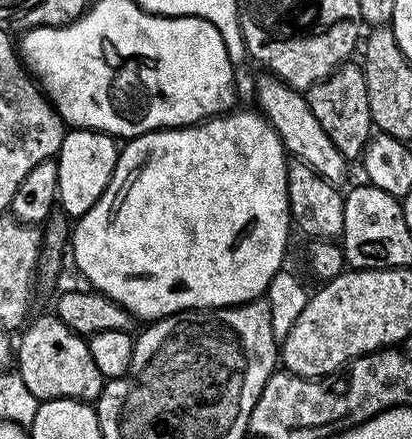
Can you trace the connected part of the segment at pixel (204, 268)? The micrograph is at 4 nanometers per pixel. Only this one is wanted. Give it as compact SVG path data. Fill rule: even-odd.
M238 109L212 117L198 125L189 125L182 129L157 129L153 133L130 138L119 150L109 187L105 187L101 199L97 199L97 203L93 203L93 207L74 222L70 230L69 253L70 256L71 253L75 256L75 265L79 268L80 275L88 281L86 284L94 292L104 293L106 297L113 299L132 318L139 320L140 317L143 323L150 323L161 317L185 313L189 309L224 309L230 305L257 301L266 294L273 277L284 268L287 236L293 233L291 200L287 198L289 154L262 113Z

